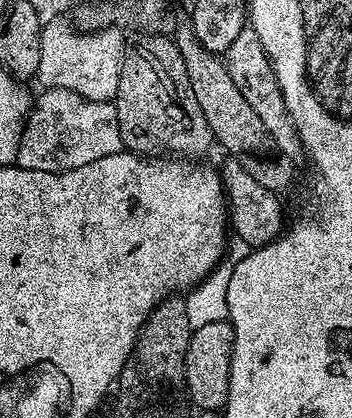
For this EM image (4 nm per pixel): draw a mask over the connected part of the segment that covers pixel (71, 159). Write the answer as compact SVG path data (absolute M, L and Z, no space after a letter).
M43 89L42 95L35 97L32 109L26 116L26 127L20 136L17 165L36 172L56 172L84 168L84 164L92 164L92 160L100 160L103 156L112 156L123 149L120 136L120 120L116 120L116 108L113 101L97 102L84 96L76 96L76 92L67 90Z

